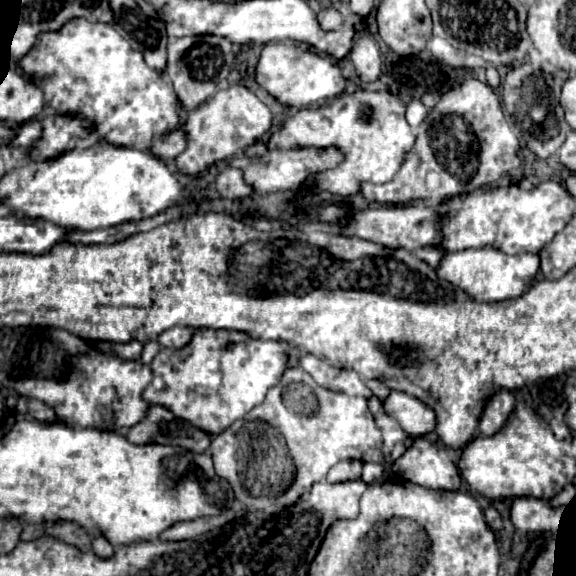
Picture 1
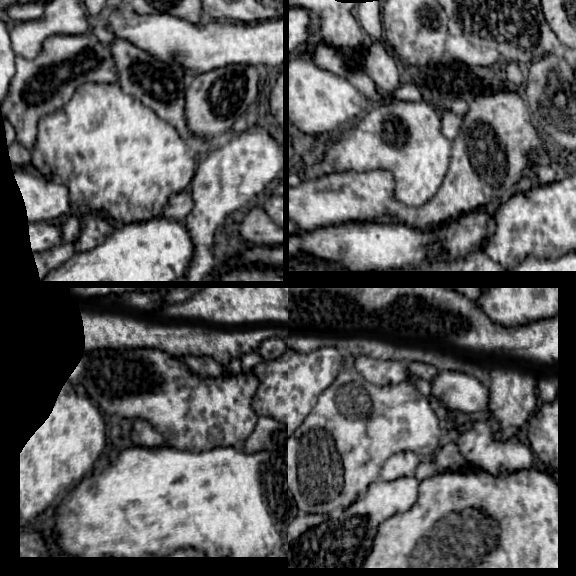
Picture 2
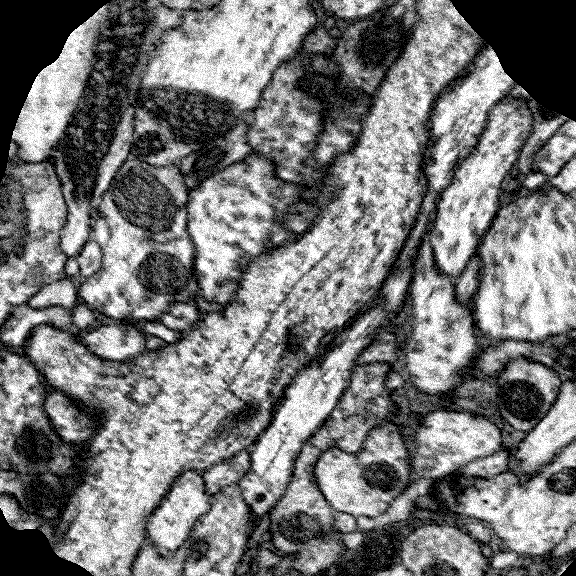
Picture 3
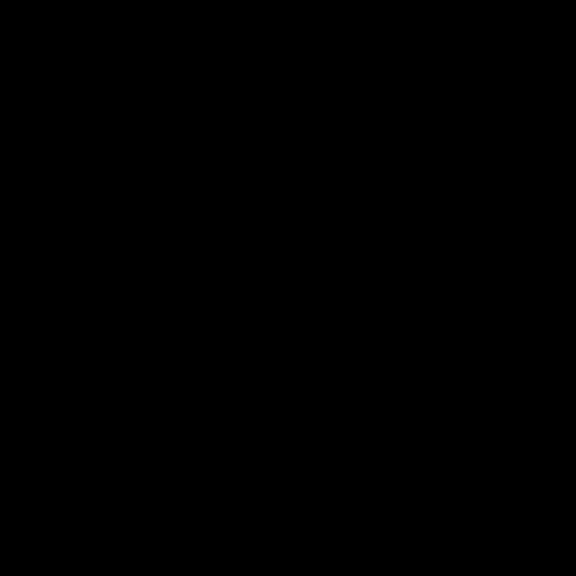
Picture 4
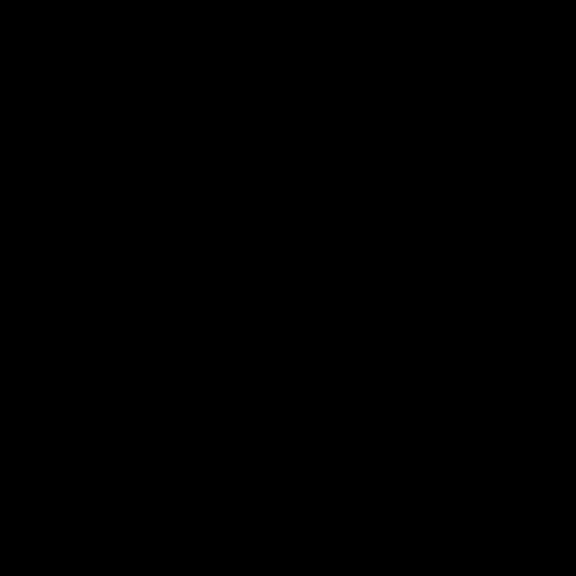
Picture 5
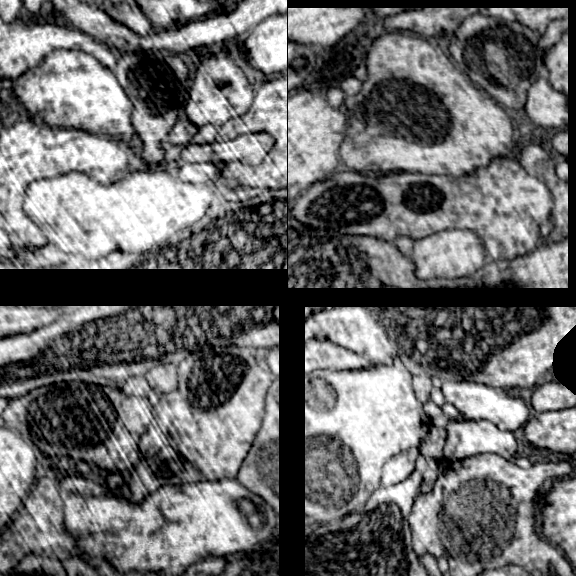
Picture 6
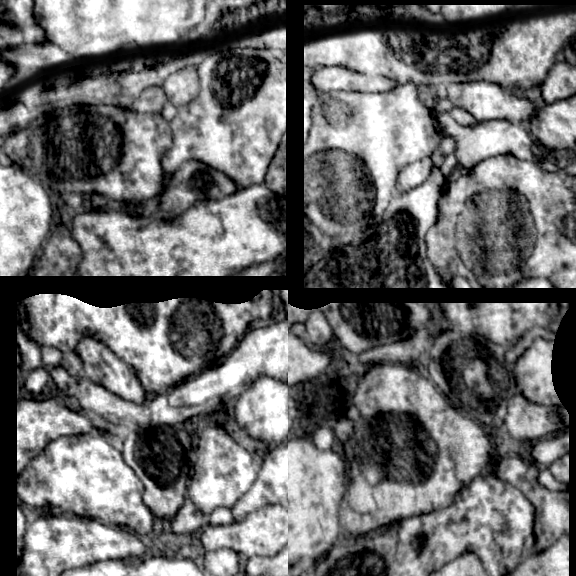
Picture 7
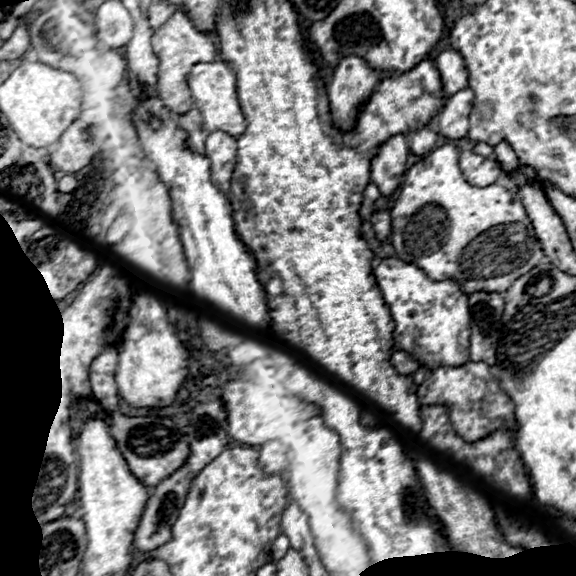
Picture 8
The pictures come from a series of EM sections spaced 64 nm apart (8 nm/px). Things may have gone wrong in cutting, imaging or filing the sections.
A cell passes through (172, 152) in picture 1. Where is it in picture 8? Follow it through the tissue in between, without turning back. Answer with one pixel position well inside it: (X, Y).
(273, 461)

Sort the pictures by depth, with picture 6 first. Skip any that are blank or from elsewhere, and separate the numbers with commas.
6, 7, 1, 2, 3, 8

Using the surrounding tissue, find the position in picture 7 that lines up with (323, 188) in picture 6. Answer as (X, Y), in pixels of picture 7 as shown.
(327, 561)

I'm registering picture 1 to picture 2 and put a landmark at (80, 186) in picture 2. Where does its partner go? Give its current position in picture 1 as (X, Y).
(59, 95)

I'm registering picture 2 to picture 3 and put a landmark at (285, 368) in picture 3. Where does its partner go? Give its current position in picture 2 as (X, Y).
(343, 302)

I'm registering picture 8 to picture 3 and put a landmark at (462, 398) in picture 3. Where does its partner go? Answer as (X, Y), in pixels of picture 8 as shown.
(187, 399)

